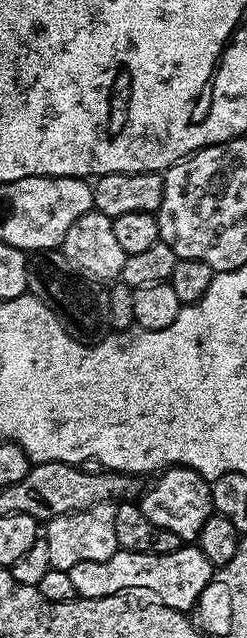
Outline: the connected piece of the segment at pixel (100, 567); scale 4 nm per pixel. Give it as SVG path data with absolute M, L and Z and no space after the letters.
M181 545L173 553L154 555L153 553L133 553L132 551L117 550L113 557L105 561L81 561L81 565L73 565L73 569L67 571L69 581L73 581L73 589L76 596L81 599L100 599L106 595L121 595L139 591L152 591L154 598L166 607L172 607L178 611L187 613L198 604L205 585L209 585L213 574L211 562L205 557L205 553L199 551L195 545Z

